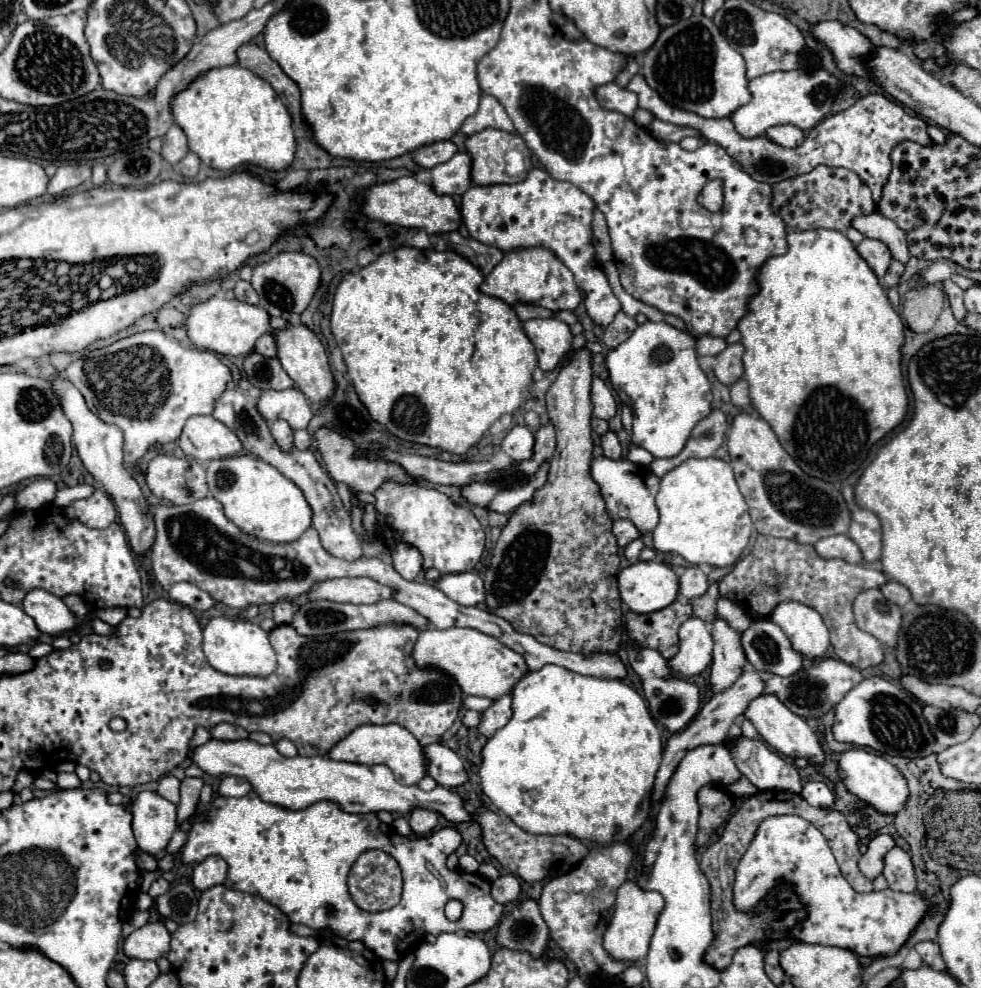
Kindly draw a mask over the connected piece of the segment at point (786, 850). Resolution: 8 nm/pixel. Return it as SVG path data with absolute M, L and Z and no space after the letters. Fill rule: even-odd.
M772 816L760 824L756 838L736 868L734 906L738 910L752 910L752 906L756 906L778 880L794 884L796 894L808 906L808 918L798 924L790 936L808 944L848 948L860 956L874 958L896 954L930 906L930 902L918 892L854 892L840 874L836 858L822 832L800 816Z

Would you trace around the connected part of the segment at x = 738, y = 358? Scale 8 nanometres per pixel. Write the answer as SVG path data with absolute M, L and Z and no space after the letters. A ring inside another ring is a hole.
M738 342L738 344L728 344L726 350L716 356L714 374L722 384L730 386L744 376L742 354L744 354L744 346Z

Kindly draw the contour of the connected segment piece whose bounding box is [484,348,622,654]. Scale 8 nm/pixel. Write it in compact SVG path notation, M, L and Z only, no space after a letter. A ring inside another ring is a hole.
M576 350L546 392L546 408L556 428L558 446L550 462L548 482L534 492L534 498L514 510L494 546L490 566L484 574L486 606L492 614L508 620L518 632L534 636L556 650L592 654L616 652L622 646L622 602L618 594L618 544L612 534L612 520L604 508L598 484L590 478L592 462L592 402L590 402L590 350Z

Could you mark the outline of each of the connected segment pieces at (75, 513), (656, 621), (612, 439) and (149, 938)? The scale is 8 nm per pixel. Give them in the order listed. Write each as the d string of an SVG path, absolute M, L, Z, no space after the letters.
M96 490L86 500L76 500L64 510L66 518L78 520L88 528L108 528L116 518L116 506L104 490Z
M674 602L652 614L626 614L628 638L638 646L658 650L666 660L678 652L678 628L692 616L688 604Z
M608 430L606 434L602 434L602 436L600 436L600 444L602 444L602 450L604 450L604 454L606 454L608 458L616 460L616 458L622 456L622 448L620 448L620 442L618 442L618 438L616 438L614 432Z
M148 922L124 940L122 950L128 958L158 960L170 952L170 934L162 922Z

